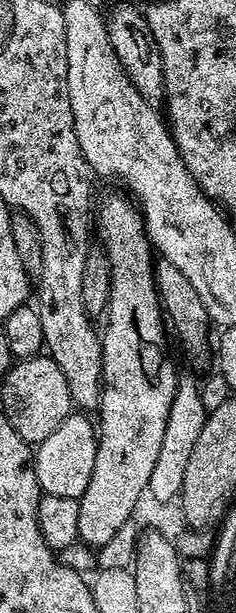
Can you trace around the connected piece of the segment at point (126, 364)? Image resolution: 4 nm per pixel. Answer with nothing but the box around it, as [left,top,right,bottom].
[78,194,180,549]

